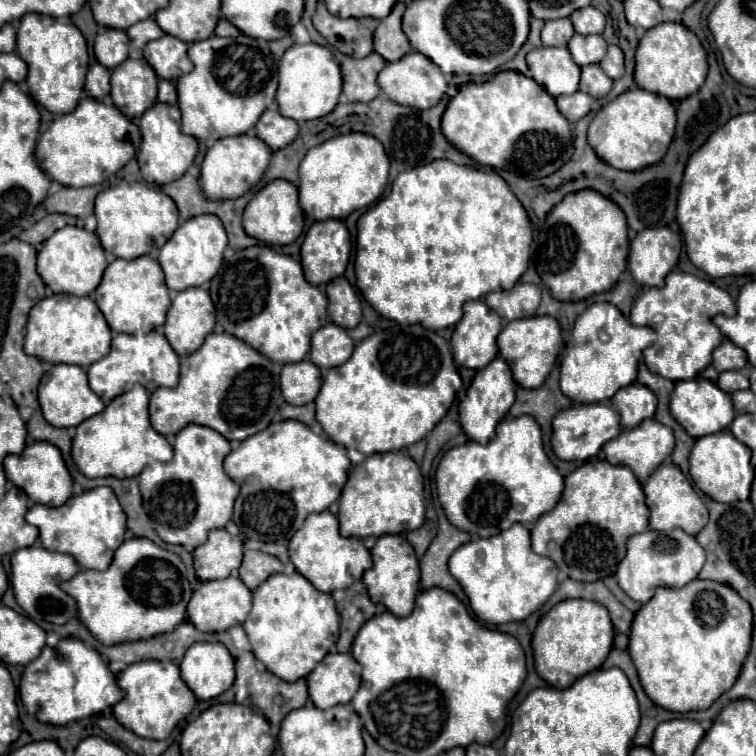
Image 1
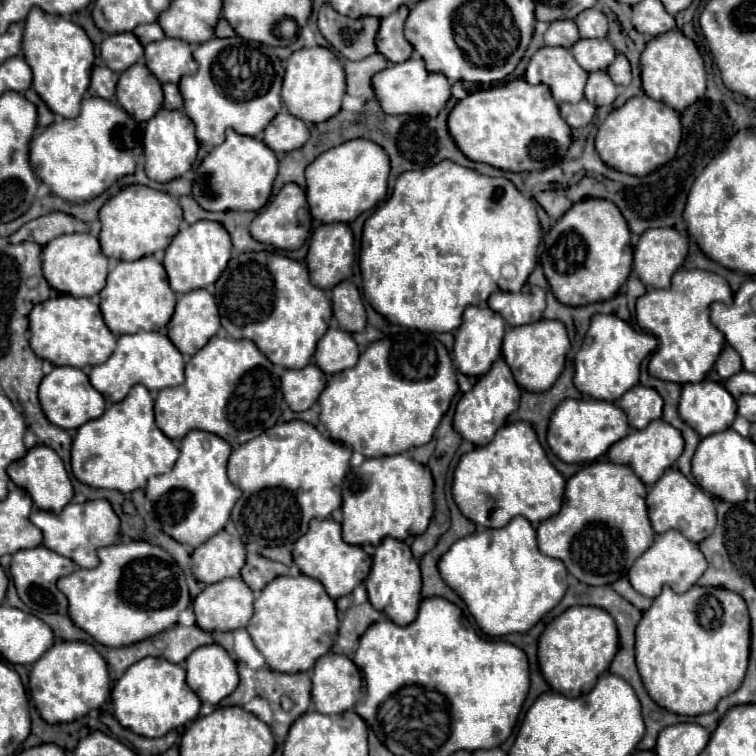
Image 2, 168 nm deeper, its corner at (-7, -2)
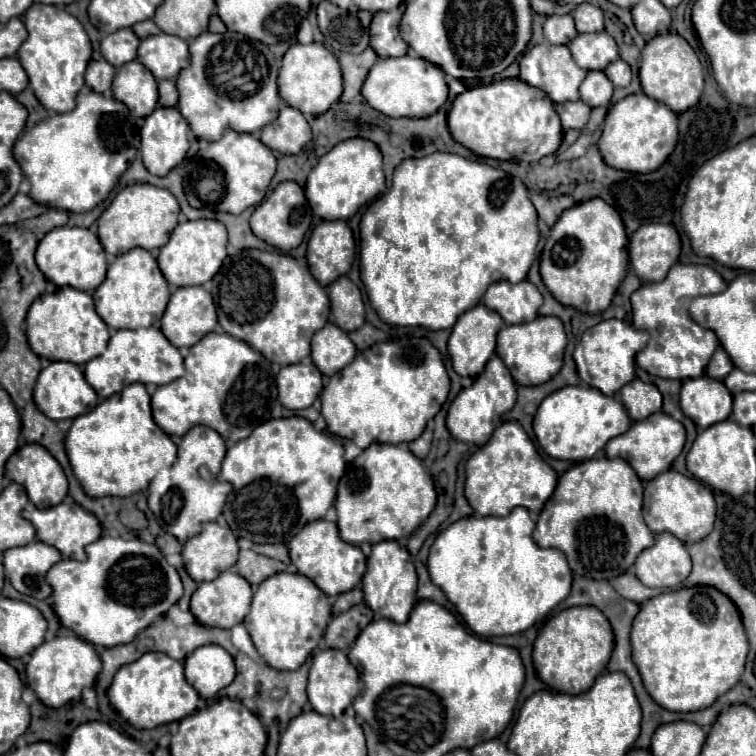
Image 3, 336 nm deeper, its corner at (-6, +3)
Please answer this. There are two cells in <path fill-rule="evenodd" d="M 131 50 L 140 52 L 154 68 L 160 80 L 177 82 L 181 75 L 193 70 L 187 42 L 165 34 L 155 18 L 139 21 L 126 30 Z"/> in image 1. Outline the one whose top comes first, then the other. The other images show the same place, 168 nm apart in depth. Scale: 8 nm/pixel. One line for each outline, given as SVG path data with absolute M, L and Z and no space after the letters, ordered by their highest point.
M155 18L139 21L139 23L131 25L126 32L130 40L131 50L135 51L137 49L137 52L141 52L150 41L160 39L160 37L165 35L159 24L155 22Z
M165 34L160 39L147 43L140 55L154 68L160 80L177 82L181 75L193 70L188 46L187 42L177 39L174 35Z

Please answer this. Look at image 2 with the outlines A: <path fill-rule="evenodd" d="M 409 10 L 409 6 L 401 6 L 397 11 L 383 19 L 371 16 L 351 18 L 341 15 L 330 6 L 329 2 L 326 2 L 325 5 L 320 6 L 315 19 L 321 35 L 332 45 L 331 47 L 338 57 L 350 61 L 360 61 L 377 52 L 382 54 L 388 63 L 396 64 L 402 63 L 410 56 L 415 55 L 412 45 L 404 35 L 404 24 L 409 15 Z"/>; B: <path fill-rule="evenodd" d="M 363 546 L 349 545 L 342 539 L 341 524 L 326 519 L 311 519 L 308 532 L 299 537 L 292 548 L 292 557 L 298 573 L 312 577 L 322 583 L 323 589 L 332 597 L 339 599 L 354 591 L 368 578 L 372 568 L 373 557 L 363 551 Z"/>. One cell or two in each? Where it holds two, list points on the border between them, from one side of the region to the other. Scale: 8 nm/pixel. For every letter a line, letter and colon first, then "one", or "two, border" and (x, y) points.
A: two, border (381, 19), (374, 38), (377, 51)
B: one

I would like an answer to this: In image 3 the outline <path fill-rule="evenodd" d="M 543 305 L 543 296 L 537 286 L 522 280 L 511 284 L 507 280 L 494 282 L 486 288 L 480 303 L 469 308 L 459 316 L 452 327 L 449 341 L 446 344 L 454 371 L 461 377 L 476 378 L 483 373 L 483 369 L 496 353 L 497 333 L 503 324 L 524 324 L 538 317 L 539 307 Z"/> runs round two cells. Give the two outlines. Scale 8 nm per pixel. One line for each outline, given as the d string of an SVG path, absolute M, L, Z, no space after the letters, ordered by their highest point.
M525 279L517 284L501 280L486 288L481 302L500 314L504 324L524 324L538 317L543 296L529 280Z
M482 302L459 316L457 323L452 327L449 341L446 344L453 369L457 374L461 377L474 379L483 373L488 360L496 353L497 333L503 324L504 321L500 314L484 306Z

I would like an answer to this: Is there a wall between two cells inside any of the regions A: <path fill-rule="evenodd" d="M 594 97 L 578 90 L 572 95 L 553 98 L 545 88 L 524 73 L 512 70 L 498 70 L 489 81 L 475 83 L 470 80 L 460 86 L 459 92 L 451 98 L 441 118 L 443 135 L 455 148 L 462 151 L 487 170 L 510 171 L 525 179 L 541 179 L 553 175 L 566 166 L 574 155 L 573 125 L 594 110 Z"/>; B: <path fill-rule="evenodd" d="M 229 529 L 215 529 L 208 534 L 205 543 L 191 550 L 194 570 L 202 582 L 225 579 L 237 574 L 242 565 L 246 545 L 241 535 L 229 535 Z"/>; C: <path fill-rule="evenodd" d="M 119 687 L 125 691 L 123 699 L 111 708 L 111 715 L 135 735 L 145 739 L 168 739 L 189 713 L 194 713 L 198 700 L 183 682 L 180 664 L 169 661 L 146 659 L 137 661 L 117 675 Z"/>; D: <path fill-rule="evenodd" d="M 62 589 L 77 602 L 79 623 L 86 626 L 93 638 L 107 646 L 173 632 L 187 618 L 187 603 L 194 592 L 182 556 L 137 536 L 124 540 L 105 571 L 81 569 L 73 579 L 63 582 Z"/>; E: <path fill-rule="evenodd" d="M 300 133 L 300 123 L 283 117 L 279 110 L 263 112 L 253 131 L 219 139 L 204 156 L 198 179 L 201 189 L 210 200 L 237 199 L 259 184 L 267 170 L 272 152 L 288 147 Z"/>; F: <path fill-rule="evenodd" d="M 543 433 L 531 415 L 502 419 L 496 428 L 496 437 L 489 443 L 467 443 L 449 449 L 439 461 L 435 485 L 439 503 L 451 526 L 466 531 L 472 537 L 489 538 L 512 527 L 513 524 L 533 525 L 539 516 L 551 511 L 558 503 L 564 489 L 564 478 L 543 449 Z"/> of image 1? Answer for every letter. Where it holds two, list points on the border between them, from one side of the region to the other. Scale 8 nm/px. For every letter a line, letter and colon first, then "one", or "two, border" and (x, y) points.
A: two, border (556, 98), (556, 107), (572, 125)
B: one
C: one
D: one
E: two, border (252, 131), (263, 141), (272, 151)
F: one

